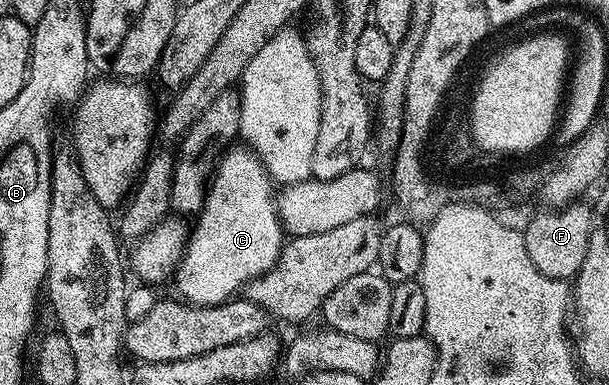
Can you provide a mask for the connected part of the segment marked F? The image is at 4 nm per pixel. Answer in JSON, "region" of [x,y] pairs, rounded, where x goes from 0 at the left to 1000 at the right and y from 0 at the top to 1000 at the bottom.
{"region":[[[943,522],[913,543],[893,543],[895,548],[885,551],[864,590],[859,590],[862,634],[865,636],[865,668],[872,668],[878,699],[885,699],[885,709],[892,709],[906,725],[934,730],[952,704],[957,688],[957,668],[964,668],[967,618],[974,592],[974,551],[966,535],[959,538],[957,530],[959,525]]]}

